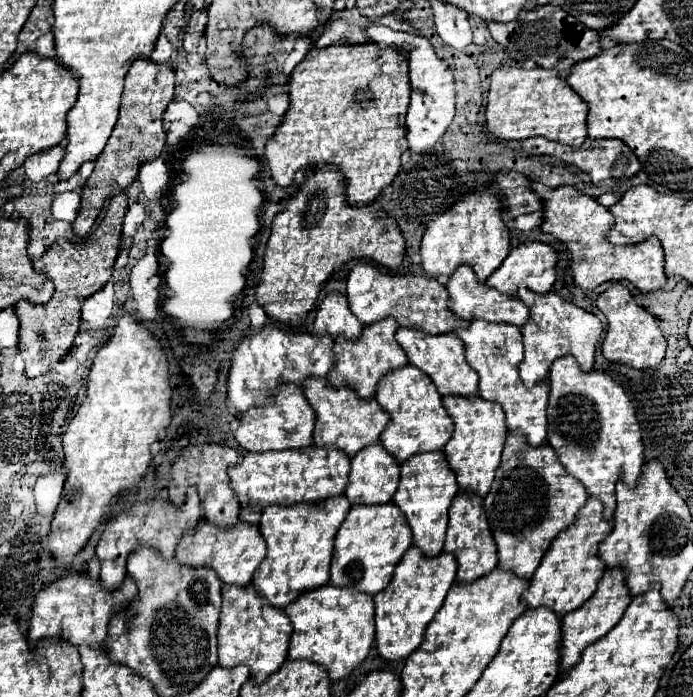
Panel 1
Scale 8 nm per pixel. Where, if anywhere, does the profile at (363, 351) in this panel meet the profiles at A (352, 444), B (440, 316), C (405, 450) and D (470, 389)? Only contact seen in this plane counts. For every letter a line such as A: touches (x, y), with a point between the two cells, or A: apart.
A: touches (348, 388)
B: touches (384, 318)
C: touches (386, 376)
D: touches (400, 346)

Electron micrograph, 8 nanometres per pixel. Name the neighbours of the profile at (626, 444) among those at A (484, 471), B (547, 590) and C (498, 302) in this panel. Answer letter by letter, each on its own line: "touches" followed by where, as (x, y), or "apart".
A: apart
B: touches (602, 508)
C: apart

